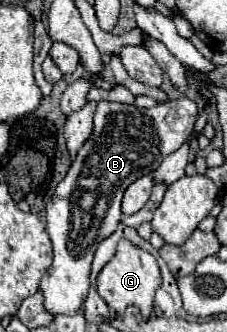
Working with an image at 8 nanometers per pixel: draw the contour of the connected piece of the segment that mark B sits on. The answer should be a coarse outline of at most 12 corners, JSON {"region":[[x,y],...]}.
{"region":[[188,97],[98,103],[46,205],[44,307],[74,315],[122,193],[186,143]]}

